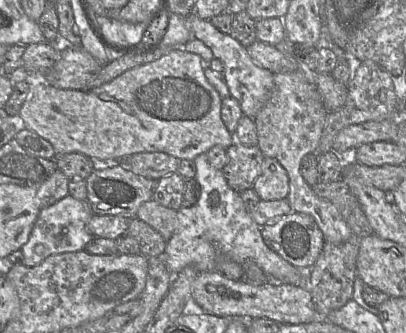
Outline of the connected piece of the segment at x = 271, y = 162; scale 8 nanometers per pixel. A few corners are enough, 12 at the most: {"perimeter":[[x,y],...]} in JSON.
{"perimeter":[[264,157],[252,188],[262,201],[286,199],[289,177],[274,158]]}

